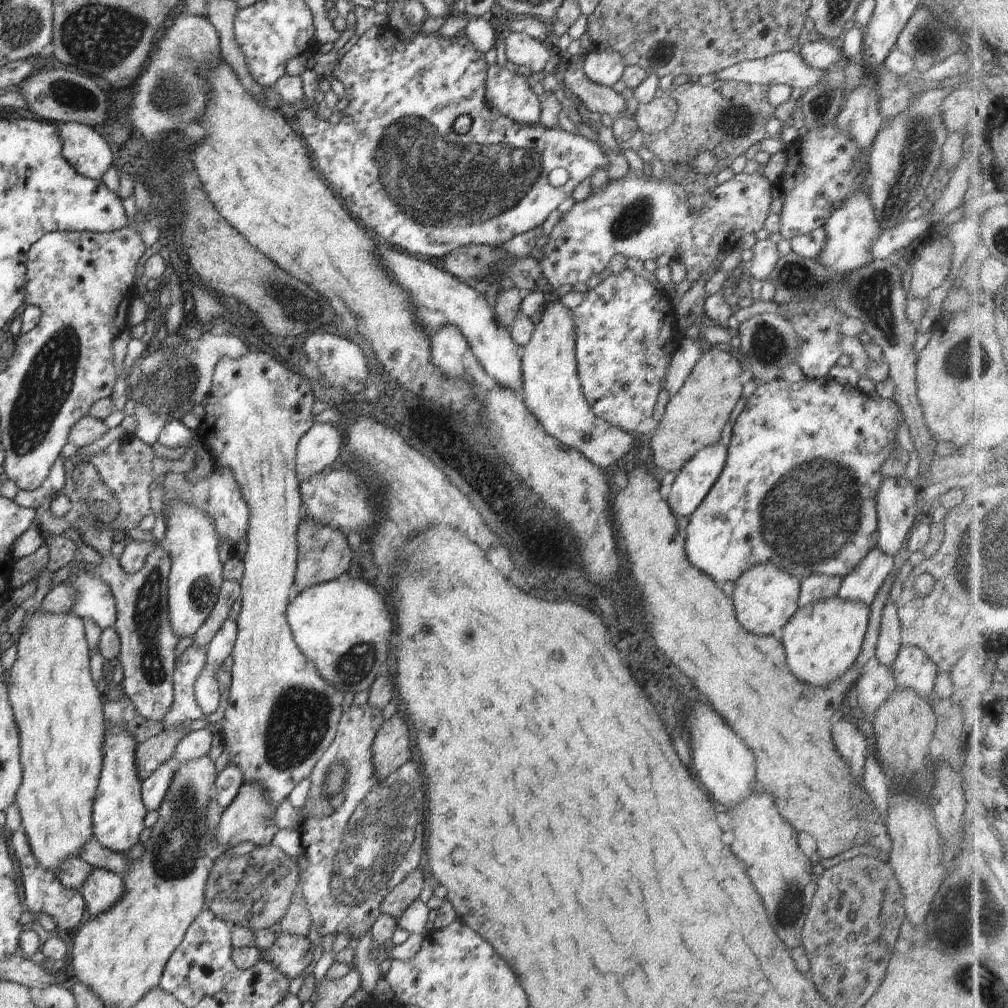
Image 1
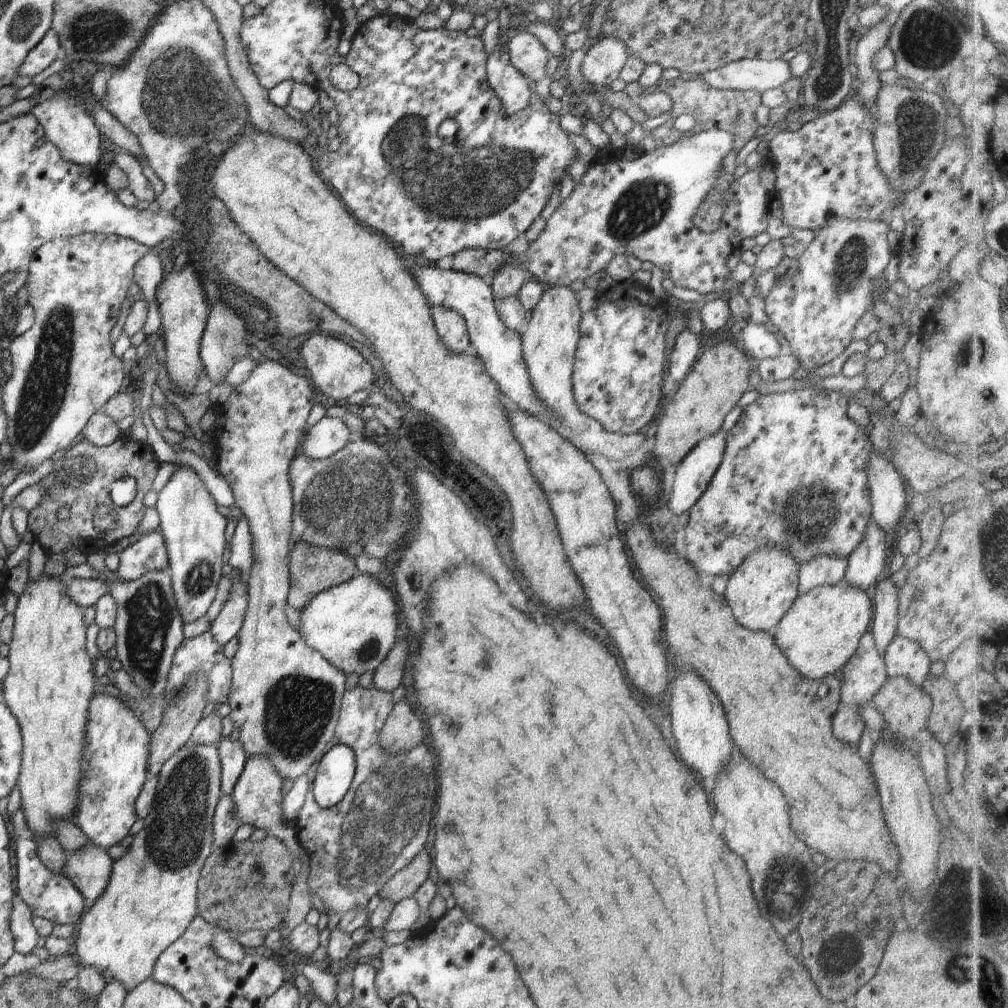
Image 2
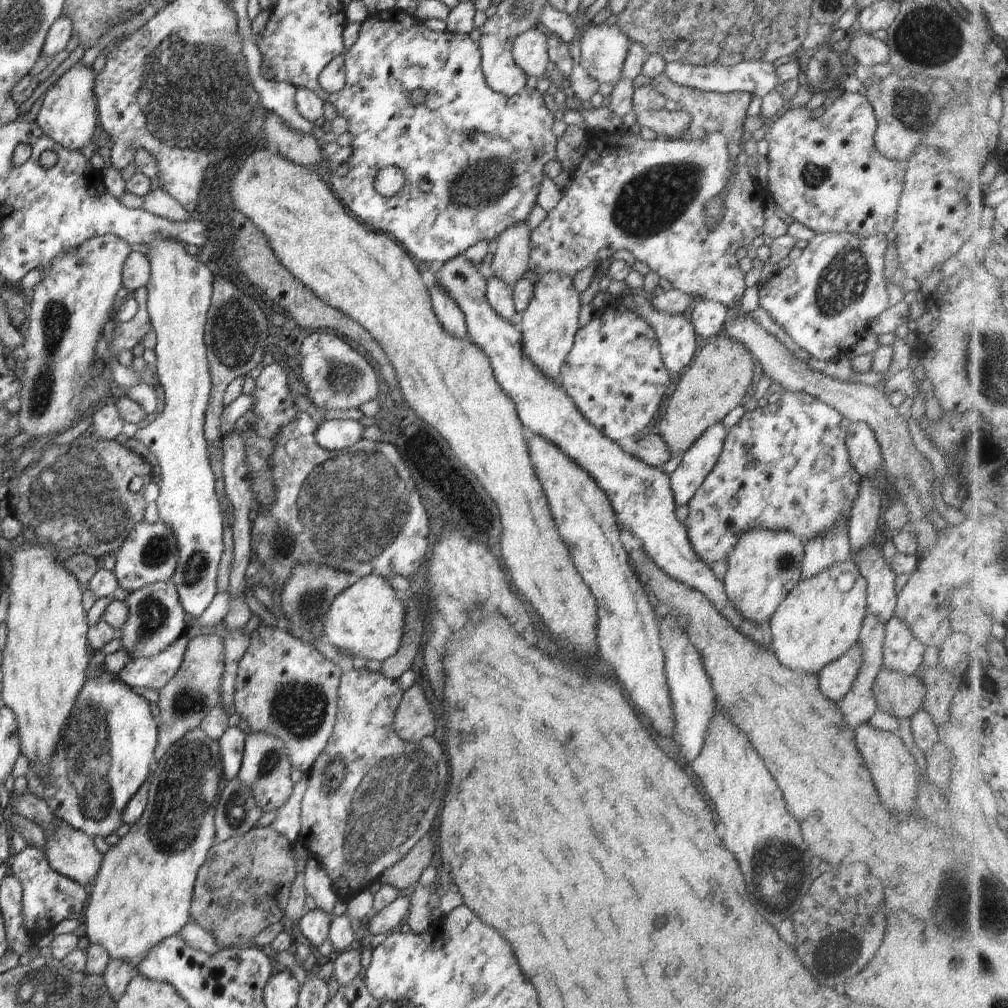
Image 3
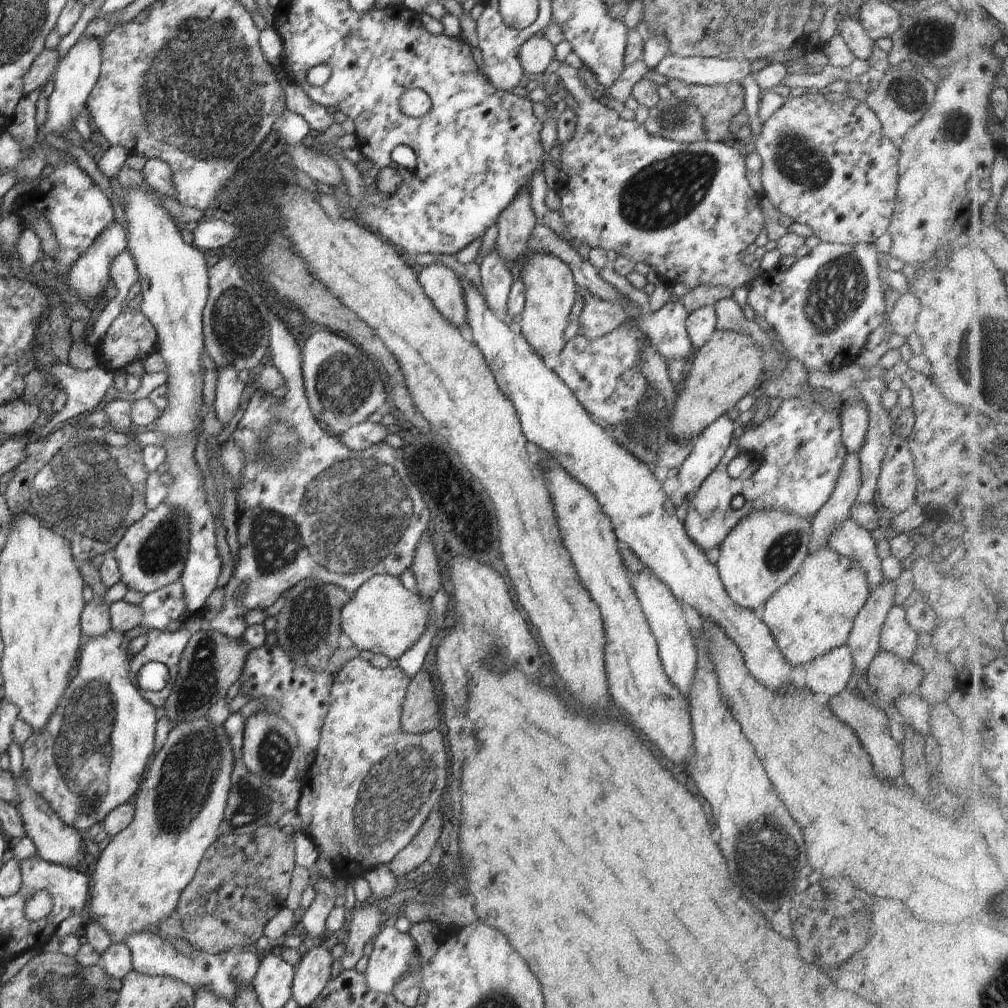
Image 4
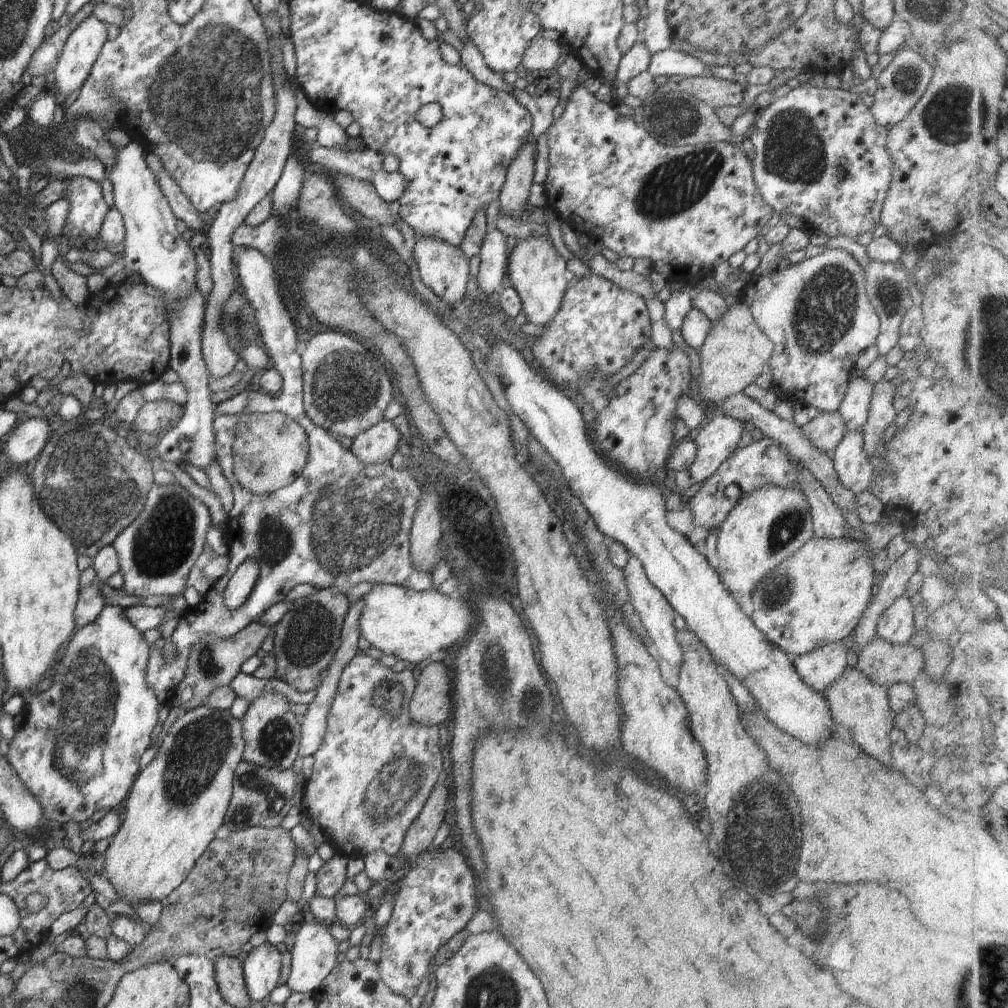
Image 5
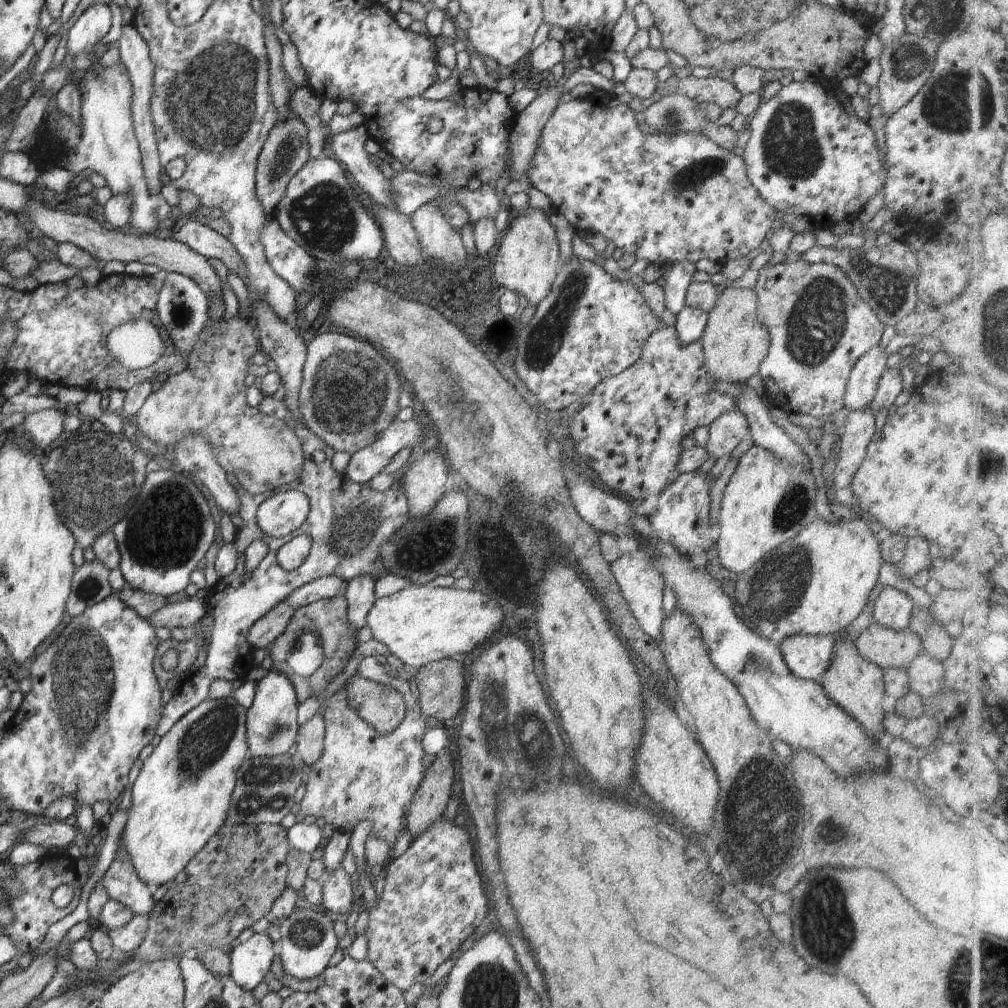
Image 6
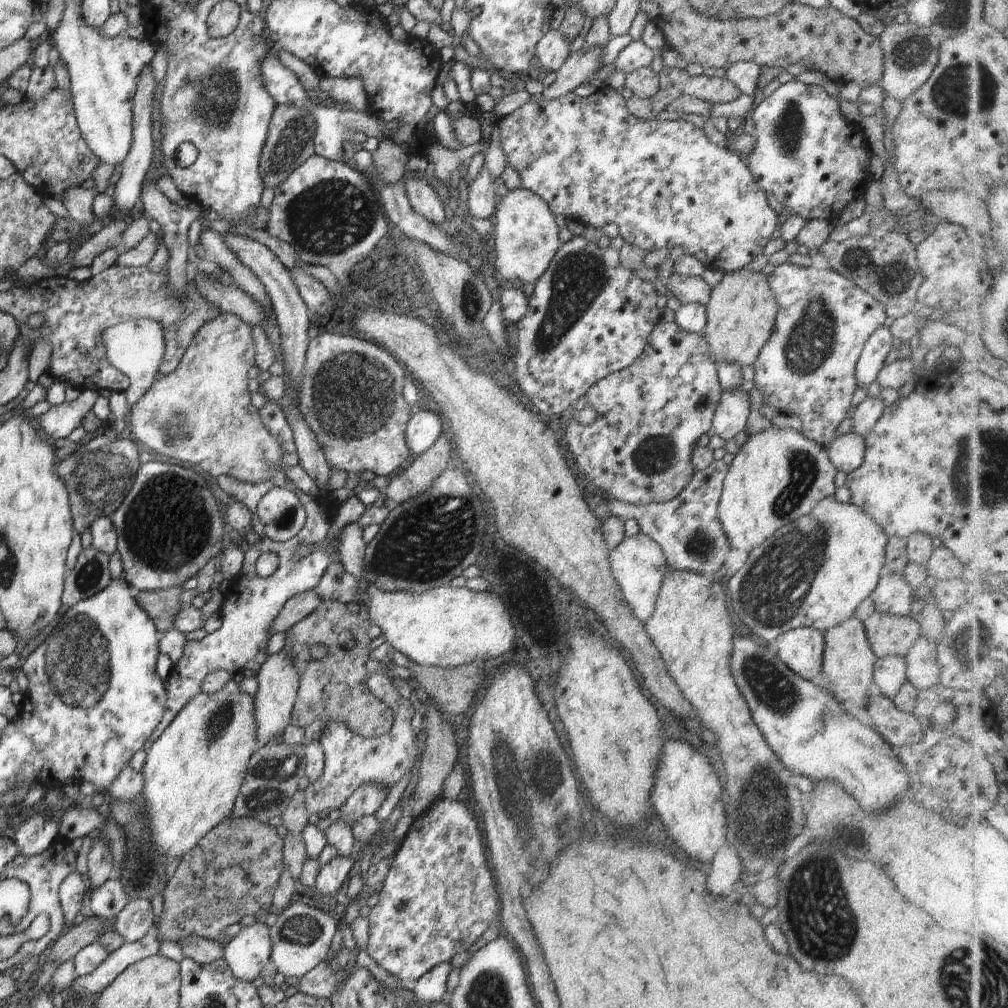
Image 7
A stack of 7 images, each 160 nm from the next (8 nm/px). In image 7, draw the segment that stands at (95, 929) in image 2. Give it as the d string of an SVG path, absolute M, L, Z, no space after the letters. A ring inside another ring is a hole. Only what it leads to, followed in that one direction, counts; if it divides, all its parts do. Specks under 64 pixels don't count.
M233 680L226 682L216 692L200 691L189 698L166 730L152 743L141 770L144 779L141 795L147 804L147 827L151 830L153 845L169 860L192 850L209 830L232 815L235 800L248 771L248 760L259 746L255 702Z

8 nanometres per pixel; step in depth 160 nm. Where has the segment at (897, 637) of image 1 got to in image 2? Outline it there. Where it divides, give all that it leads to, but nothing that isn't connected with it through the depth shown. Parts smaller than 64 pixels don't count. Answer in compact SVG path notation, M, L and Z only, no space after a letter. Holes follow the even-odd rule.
M888 577L878 580L871 601L873 602L873 615L870 631L882 655L890 644L891 638L897 634L899 589Z

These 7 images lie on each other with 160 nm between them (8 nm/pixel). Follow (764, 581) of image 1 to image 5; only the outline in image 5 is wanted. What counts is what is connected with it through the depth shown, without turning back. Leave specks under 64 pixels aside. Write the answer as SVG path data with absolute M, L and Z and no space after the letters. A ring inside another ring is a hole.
M768 483L741 496L719 526L716 570L731 592L751 594L753 588L815 534L812 513L800 488Z

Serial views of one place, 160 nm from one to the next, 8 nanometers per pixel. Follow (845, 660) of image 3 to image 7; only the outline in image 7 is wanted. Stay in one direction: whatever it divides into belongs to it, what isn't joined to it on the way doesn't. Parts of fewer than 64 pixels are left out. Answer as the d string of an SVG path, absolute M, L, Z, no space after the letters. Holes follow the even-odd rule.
M814 628L788 630L776 638L778 656L801 678L811 681L822 671L825 639Z

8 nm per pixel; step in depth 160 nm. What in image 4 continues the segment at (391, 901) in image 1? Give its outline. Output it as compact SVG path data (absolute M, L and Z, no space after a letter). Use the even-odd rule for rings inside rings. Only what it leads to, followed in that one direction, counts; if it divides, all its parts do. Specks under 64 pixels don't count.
M432 810L416 836L387 864L394 876L402 876L414 870L425 860L430 860L431 850L437 845L440 832L440 812Z

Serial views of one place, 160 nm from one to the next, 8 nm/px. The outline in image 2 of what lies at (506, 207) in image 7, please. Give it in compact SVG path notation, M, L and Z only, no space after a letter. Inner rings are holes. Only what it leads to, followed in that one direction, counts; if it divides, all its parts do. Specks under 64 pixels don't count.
M545 287L521 335L524 362L534 390L540 400L553 412L557 425L552 426L558 428L564 438L570 440L580 451L600 454L606 460L618 464L623 458L636 454L647 438L641 433L631 435L609 433L600 422L578 408L571 376L573 358L580 338L580 321L581 311L578 307L578 298L570 287Z

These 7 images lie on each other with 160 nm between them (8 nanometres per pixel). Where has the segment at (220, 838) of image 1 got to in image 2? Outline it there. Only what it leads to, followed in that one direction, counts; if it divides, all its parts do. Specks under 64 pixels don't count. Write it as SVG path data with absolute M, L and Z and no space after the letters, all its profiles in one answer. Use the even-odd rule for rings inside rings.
M250 755L247 757L242 774L239 776L231 795L241 824L249 824L255 829L266 830L267 835L279 838L282 842L290 844L294 859L299 861L301 854L305 850L300 846L295 828L292 825L287 826L284 824L283 816L281 815L283 778L274 768L272 761L266 755Z

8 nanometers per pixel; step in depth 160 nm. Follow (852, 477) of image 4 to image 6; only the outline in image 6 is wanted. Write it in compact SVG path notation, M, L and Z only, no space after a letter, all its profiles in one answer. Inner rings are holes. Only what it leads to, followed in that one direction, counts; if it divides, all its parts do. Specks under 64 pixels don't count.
M864 407L850 411L844 420L840 432L840 458L833 475L833 486L836 491L850 486L853 474L864 460L868 443L874 434L874 419L871 410Z

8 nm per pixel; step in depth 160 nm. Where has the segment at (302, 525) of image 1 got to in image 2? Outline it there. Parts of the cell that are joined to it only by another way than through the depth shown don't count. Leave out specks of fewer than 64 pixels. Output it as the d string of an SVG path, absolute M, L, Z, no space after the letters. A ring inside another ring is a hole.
M304 541L294 544L290 554L289 563L289 593L287 604L290 612L297 615L318 593L348 582L353 578L355 561L348 555L333 549L316 547Z

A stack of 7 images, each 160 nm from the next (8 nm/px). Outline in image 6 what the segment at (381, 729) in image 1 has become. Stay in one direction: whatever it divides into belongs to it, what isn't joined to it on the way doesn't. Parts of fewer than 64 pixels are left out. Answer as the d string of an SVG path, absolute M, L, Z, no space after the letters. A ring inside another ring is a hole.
M457 658L432 662L423 667L422 672L415 681L415 691L418 695L419 706L424 718L435 718L443 723L454 718L464 705L465 692L463 665Z

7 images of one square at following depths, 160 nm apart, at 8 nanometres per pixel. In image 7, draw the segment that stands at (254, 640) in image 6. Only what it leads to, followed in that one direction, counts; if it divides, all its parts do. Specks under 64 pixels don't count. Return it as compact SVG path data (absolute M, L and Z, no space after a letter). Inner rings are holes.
M304 591L286 601L278 616L272 621L269 631L272 634L286 632L303 618L313 617L315 610L319 607L322 599L316 591Z

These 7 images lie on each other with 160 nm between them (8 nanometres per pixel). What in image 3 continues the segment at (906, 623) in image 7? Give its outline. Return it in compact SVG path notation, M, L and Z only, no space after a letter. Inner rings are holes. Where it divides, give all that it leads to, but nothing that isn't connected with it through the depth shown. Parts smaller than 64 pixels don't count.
M882 666L874 679L872 694L880 710L897 719L910 718L923 705L926 694L920 678Z

